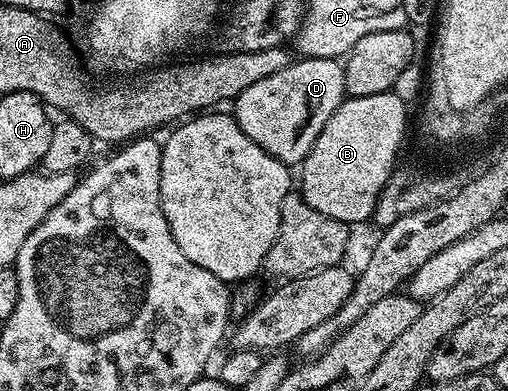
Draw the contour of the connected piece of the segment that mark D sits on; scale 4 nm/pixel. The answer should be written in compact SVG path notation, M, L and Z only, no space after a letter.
M301 57L299 61L292 60L281 71L251 84L234 99L234 117L238 128L242 128L242 132L246 132L246 136L250 136L254 144L258 144L258 148L270 152L270 156L286 163L289 168L299 167L306 160L310 148L314 148L314 140L318 140L322 128L326 128L326 120L334 116L346 97L344 67L337 59Z

